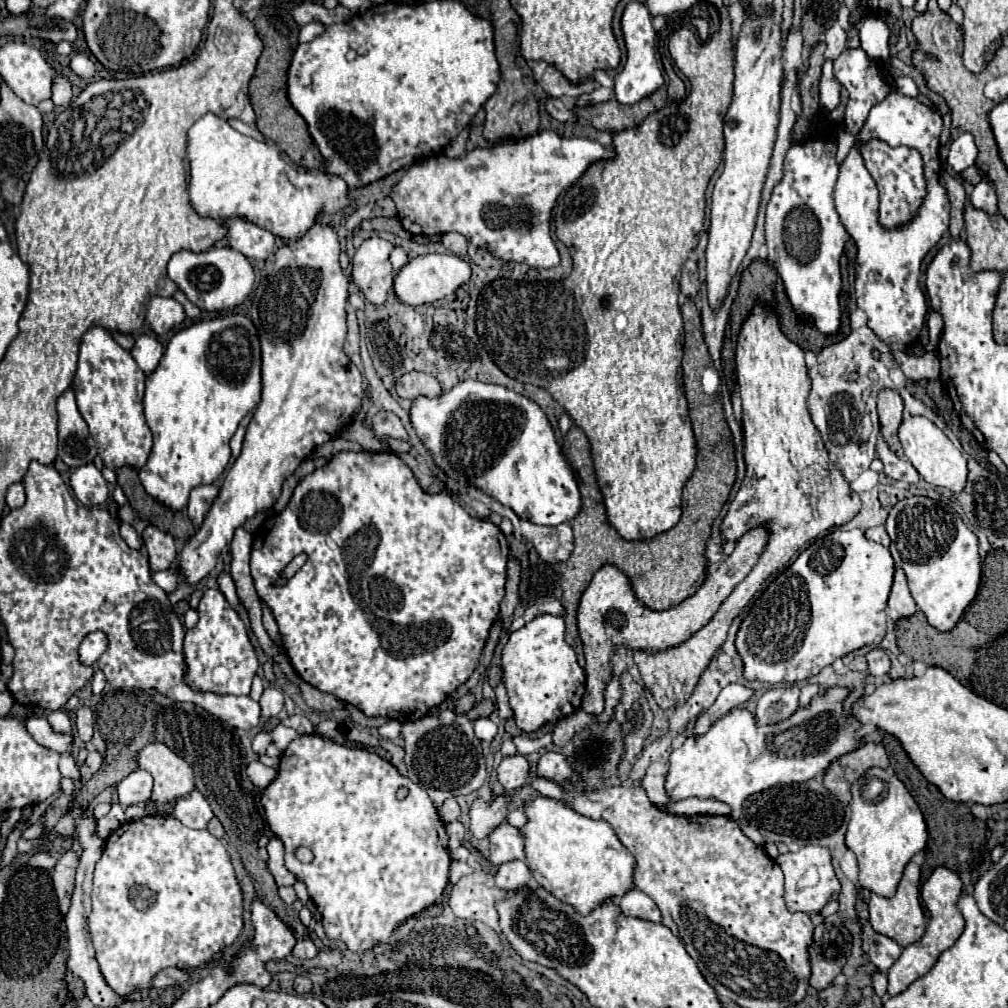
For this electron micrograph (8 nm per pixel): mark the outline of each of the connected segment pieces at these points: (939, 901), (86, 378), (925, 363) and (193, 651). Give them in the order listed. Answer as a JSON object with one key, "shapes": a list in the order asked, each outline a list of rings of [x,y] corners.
{"shapes":[[[[945,866],[935,868],[935,872],[923,884],[921,896],[923,896],[923,902],[929,912],[929,926],[927,926],[923,938],[915,944],[903,948],[899,960],[889,968],[889,974],[887,974],[889,976],[889,996],[901,994],[909,984],[913,984],[917,978],[925,976],[933,968],[933,964],[937,962],[939,954],[943,950],[951,948],[955,944],[955,940],[961,936],[961,932],[965,928],[965,920],[957,908],[957,900],[959,900],[961,892],[963,892],[963,882],[961,882],[959,874],[945,868]]],[[[101,326],[89,328],[79,344],[77,372],[73,378],[79,412],[89,424],[89,432],[97,442],[103,464],[111,470],[121,466],[141,468],[149,458],[153,436],[143,416],[145,374],[133,360],[131,352],[121,348],[111,332]]],[[[893,350],[891,354],[907,378],[911,378],[911,380],[915,380],[915,378],[929,378],[929,380],[939,378],[939,358],[935,352],[927,352],[921,358],[905,354],[903,350]]],[[[209,588],[205,590],[199,606],[199,622],[185,634],[185,682],[197,690],[211,690],[219,694],[249,694],[251,680],[257,674],[259,662],[249,642],[245,624],[225,600],[223,592]]]]}

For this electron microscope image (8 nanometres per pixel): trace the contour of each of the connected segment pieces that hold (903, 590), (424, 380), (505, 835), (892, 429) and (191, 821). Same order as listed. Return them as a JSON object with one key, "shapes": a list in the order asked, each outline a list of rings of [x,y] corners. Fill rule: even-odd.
{"shapes":[[[[895,566],[895,578],[893,578],[893,588],[889,594],[889,608],[897,610],[901,616],[911,616],[917,606],[915,600],[907,588],[907,578],[901,566]]],[[[423,372],[403,374],[397,380],[395,388],[397,388],[397,394],[407,400],[415,400],[417,396],[437,398],[441,394],[441,384],[431,374],[423,374]]],[[[501,824],[489,836],[491,842],[491,862],[501,866],[511,860],[525,860],[525,836],[519,828]]],[[[881,390],[877,398],[877,414],[879,414],[879,424],[881,424],[881,434],[889,448],[903,458],[903,448],[897,440],[897,428],[901,424],[901,412],[903,412],[903,400],[899,392],[895,390]]],[[[195,788],[187,798],[177,800],[173,808],[173,816],[179,818],[185,826],[201,830],[213,818],[213,811],[203,794]]]]}

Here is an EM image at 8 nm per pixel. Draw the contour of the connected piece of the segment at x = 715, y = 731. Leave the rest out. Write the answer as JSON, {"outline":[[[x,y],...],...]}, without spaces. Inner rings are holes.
{"outline":[[[835,686],[829,692],[815,696],[807,710],[799,708],[789,720],[773,726],[757,726],[755,716],[749,710],[731,710],[725,718],[717,720],[707,734],[697,738],[689,736],[681,748],[671,752],[665,776],[665,792],[669,800],[719,800],[731,806],[732,817],[751,840],[763,843],[757,828],[741,823],[743,800],[777,784],[805,782],[809,778],[823,776],[835,758],[861,746],[859,738],[855,738],[859,724],[855,718],[845,714],[841,706],[847,694],[847,688]]]}

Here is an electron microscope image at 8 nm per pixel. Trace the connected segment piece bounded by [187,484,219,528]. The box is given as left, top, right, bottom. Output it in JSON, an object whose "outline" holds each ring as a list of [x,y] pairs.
{"outline":[[[213,484],[197,486],[195,490],[191,490],[189,504],[187,504],[187,514],[193,520],[193,526],[195,528],[199,528],[203,524],[203,518],[205,518],[207,510],[211,508],[213,500],[217,498],[217,492],[219,492],[219,488],[213,486]]]}

